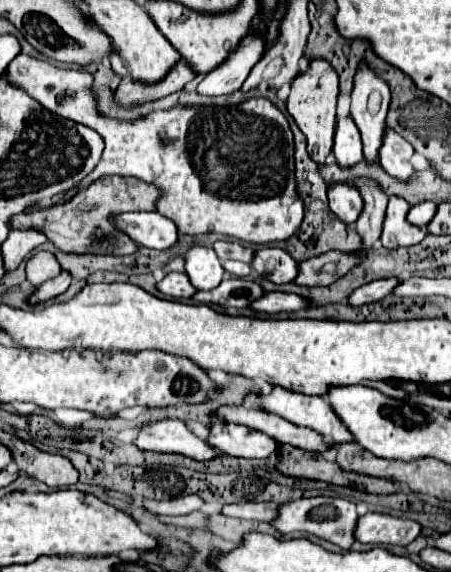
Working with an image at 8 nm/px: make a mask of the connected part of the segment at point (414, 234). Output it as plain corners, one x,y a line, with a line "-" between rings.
401,196
389,198
387,216
385,216
383,234
381,234
381,242
385,248
411,246
411,244
419,244
419,240
423,240
425,232
407,220
409,208
411,208
409,202
403,200

